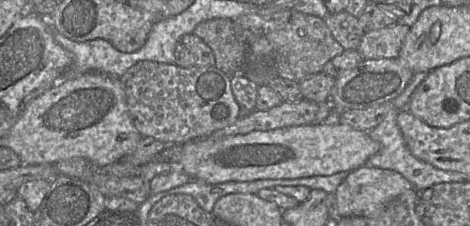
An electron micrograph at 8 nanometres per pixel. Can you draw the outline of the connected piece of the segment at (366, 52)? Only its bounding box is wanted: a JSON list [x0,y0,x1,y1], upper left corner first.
[357,21,410,60]

